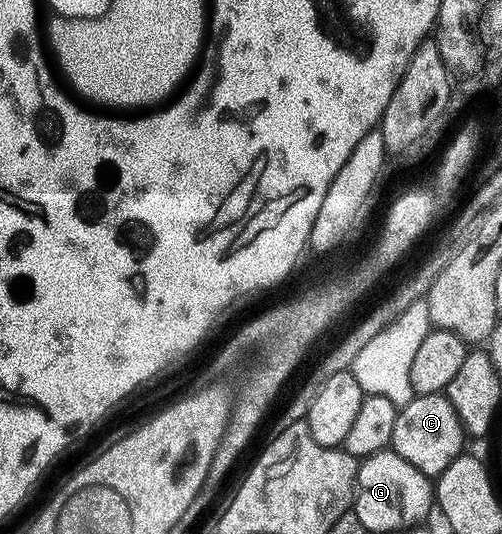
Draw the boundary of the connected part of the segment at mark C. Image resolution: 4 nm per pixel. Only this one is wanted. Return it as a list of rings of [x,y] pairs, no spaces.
[[[431,393],[430,395],[413,396],[410,403],[399,406],[390,448],[398,455],[402,455],[402,459],[406,459],[406,463],[414,463],[414,467],[418,467],[418,471],[435,479],[440,476],[442,471],[446,471],[446,467],[450,467],[450,463],[454,463],[456,457],[465,452],[464,441],[466,442],[464,424],[458,419],[450,399],[444,393]]]

